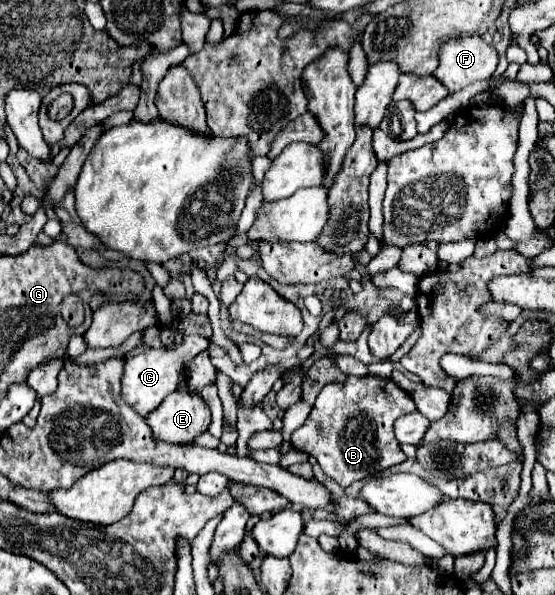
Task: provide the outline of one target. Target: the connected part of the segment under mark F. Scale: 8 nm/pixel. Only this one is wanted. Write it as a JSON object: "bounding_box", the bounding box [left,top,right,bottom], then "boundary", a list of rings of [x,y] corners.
{"bounding_box":[432,37,498,93],"boundary":[[[458,37],[438,51],[438,69],[432,73],[450,93],[470,83],[490,79],[498,65],[498,53],[482,37]]]}

